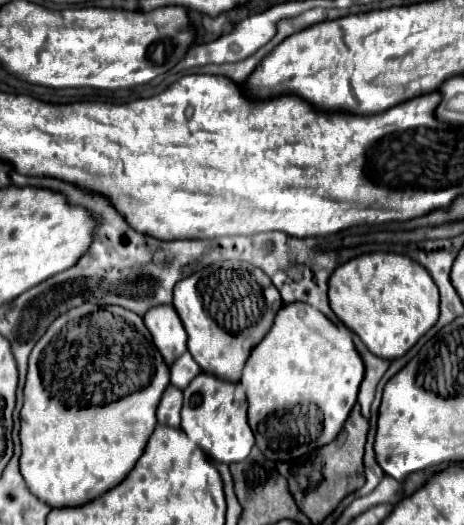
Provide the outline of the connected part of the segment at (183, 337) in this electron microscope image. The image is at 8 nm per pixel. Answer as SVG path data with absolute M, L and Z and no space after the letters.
M155 306L143 320L167 366L187 352L187 334L173 306Z

